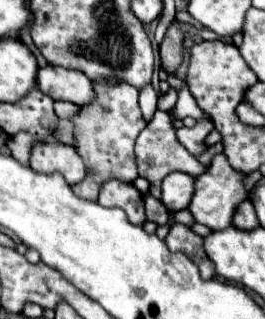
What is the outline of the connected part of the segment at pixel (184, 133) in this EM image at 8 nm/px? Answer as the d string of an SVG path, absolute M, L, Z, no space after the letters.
M203 119L194 127L182 127L176 130L177 139L179 143L193 155L199 155L205 149L205 137L207 133L213 129L213 123L209 119Z

